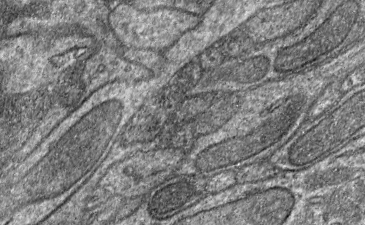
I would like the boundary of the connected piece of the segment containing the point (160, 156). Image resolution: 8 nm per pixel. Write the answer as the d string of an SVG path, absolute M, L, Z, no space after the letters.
M172 147L159 148L147 152L138 151L126 159L113 164L100 179L98 186L109 189L125 199L145 197L156 186L174 175L186 152Z

